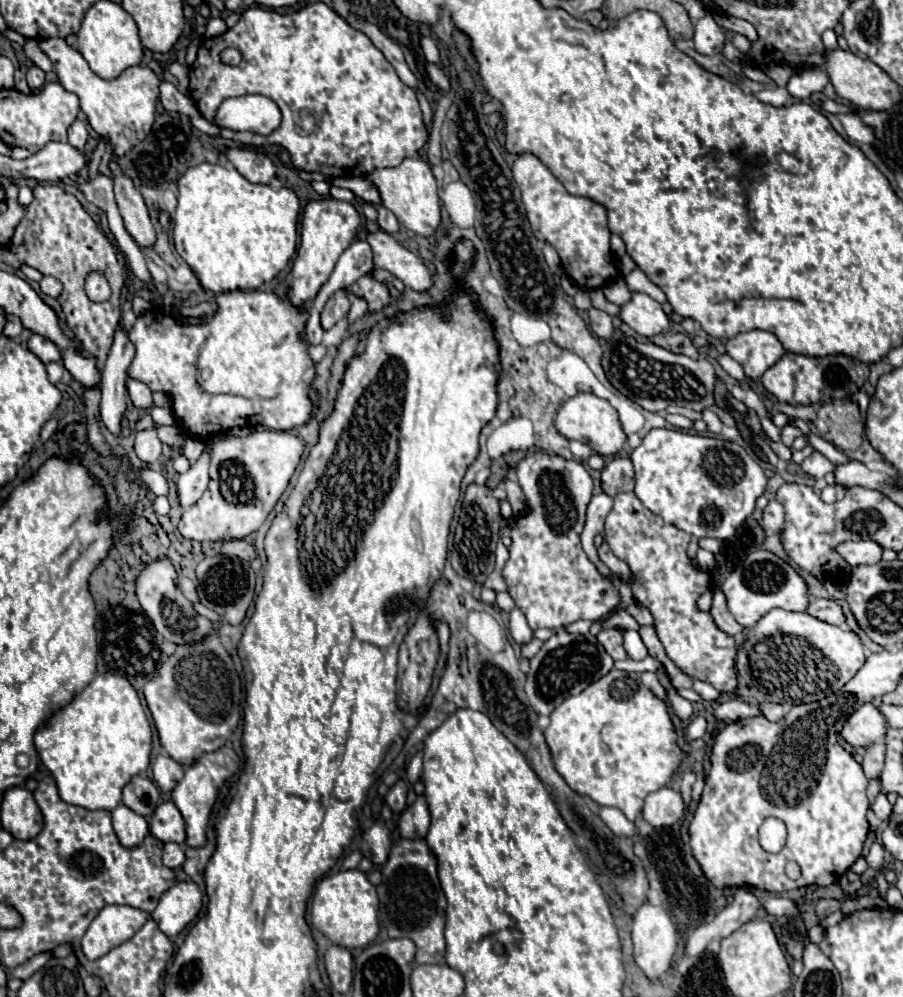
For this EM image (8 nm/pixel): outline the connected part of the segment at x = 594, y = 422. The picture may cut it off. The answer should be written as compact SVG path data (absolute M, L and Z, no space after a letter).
M580 392L580 394L568 398L560 406L560 410L556 414L556 430L562 436L566 436L568 440L580 440L580 442L588 444L600 456L614 456L626 444L626 434L618 420L618 412L610 406L608 400L602 400L590 392Z

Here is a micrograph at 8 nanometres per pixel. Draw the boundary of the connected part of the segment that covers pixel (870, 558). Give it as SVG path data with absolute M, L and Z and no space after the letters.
M858 540L858 542L842 542L838 544L836 552L846 560L846 564L860 566L860 564L876 564L882 558L882 548L872 540Z

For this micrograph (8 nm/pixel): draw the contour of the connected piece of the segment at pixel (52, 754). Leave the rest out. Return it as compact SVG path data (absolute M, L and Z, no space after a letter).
M100 674L66 706L58 708L44 724L38 726L34 742L44 766L56 778L60 798L64 802L88 810L114 810L120 804L122 788L132 780L132 776L142 774L150 766L152 728L134 686L124 676Z

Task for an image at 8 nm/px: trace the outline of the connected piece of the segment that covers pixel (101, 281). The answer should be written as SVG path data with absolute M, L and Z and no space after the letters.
M90 272L90 276L86 276L86 294L94 302L104 302L110 298L111 288L102 272Z

